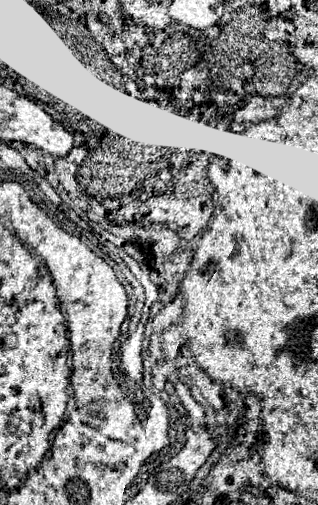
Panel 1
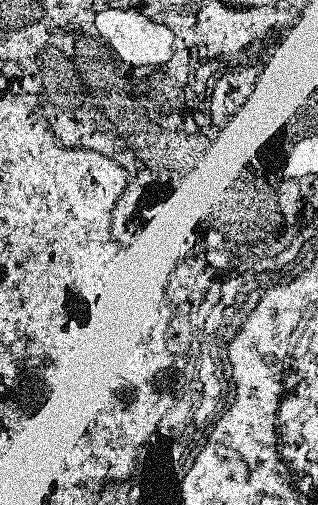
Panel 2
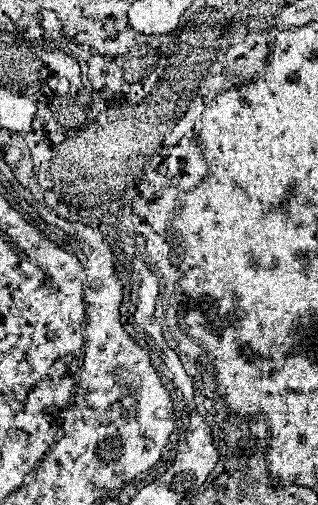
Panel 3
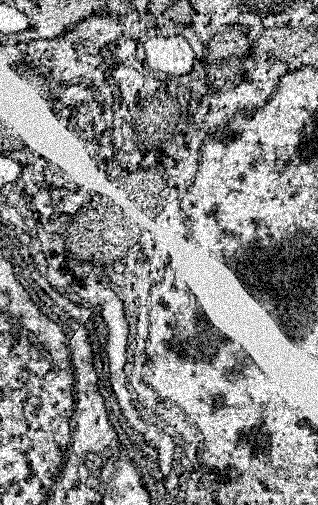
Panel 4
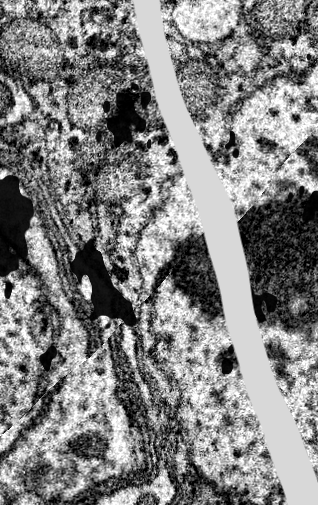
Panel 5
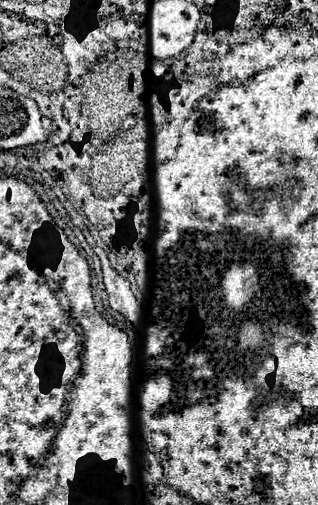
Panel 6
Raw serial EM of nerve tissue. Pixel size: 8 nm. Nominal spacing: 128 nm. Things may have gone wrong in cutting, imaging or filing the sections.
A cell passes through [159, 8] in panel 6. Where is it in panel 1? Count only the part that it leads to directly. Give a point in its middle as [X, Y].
[201, 6]

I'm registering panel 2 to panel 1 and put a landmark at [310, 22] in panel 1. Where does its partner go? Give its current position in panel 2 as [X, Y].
[30, 43]

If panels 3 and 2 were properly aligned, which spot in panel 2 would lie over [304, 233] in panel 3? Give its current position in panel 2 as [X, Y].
[33, 300]

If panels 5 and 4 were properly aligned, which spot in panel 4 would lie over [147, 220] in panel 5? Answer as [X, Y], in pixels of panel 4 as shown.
[156, 244]

